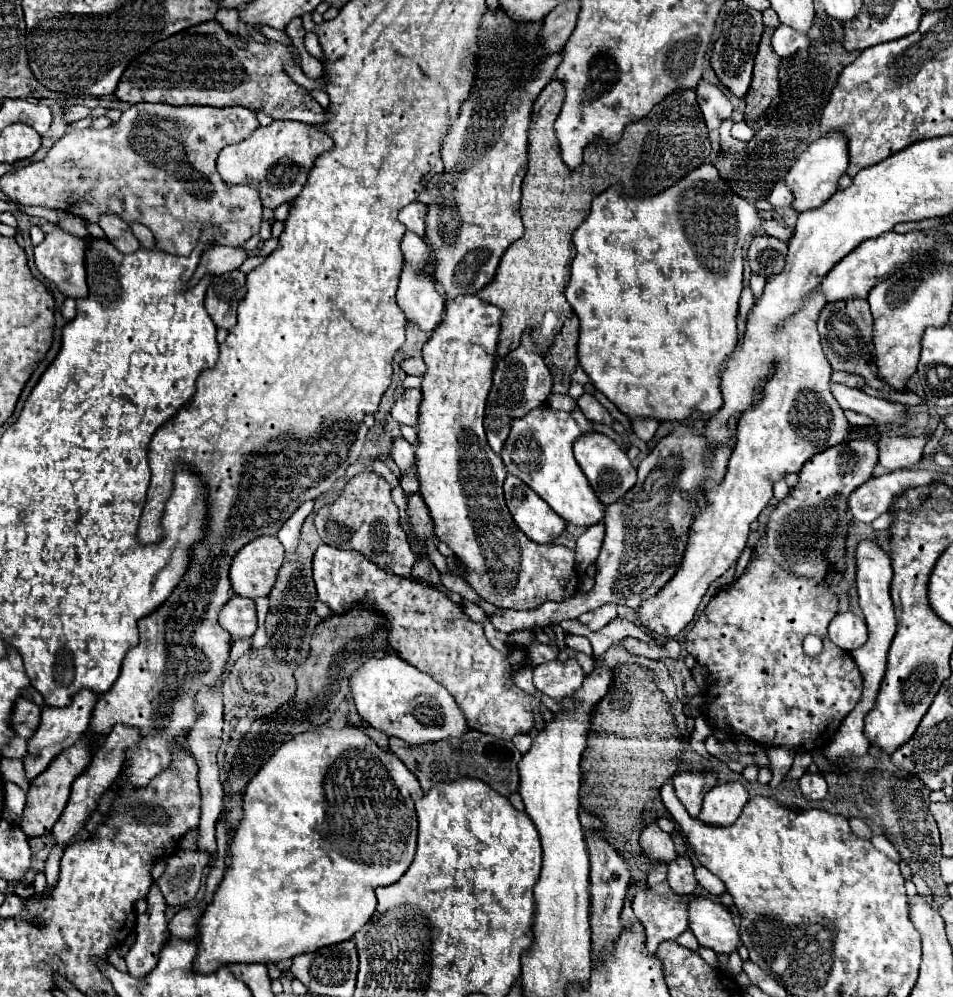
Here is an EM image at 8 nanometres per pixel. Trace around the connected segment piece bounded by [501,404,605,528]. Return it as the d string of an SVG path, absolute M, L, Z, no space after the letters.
M543 404L513 422L509 438L501 450L501 460L509 474L521 478L529 488L533 488L565 522L589 528L603 520L605 506L599 502L587 476L573 458L571 444L579 436L581 428L569 412L553 410Z

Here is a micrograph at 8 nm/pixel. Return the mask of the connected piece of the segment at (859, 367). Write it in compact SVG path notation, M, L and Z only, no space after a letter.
M847 300L847 302L829 302L821 310L819 318L819 334L821 334L821 346L831 362L833 370L847 370L853 374L859 374L867 380L867 386L875 390L885 390L893 392L893 388L885 386L877 374L875 374L875 364L873 364L873 334L871 334L873 318L869 312L867 300Z

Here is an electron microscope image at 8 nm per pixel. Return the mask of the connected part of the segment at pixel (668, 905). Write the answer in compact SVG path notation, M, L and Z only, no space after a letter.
M641 888L637 890L633 900L633 912L645 928L647 954L655 954L661 942L673 940L689 928L687 896L683 894L675 894L673 898L661 898L649 888Z

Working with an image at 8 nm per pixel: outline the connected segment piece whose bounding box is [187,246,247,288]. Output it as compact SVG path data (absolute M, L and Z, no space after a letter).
M215 246L211 250L205 250L201 256L201 262L191 278L191 282L187 284L187 288L195 286L203 276L211 274L211 276L219 276L231 270L237 270L247 258L247 252L241 248L231 248L231 246Z

